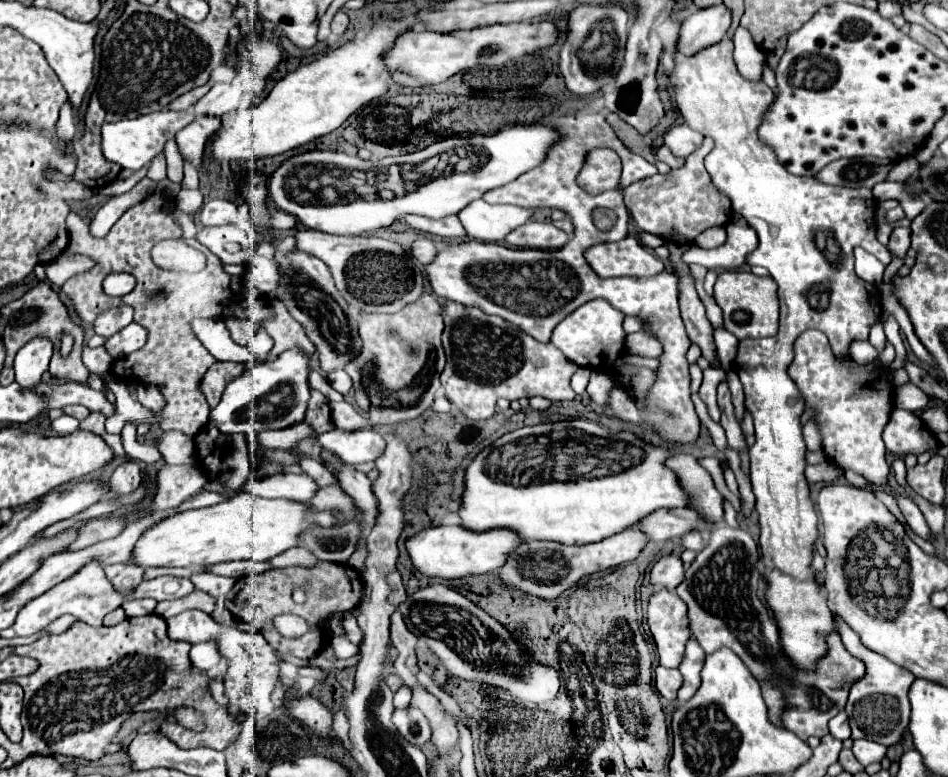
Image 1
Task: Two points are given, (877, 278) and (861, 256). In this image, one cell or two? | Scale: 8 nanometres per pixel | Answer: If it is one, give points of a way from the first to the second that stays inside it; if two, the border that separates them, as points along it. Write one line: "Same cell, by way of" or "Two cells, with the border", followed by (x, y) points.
Same cell, by way of (877, 277)

